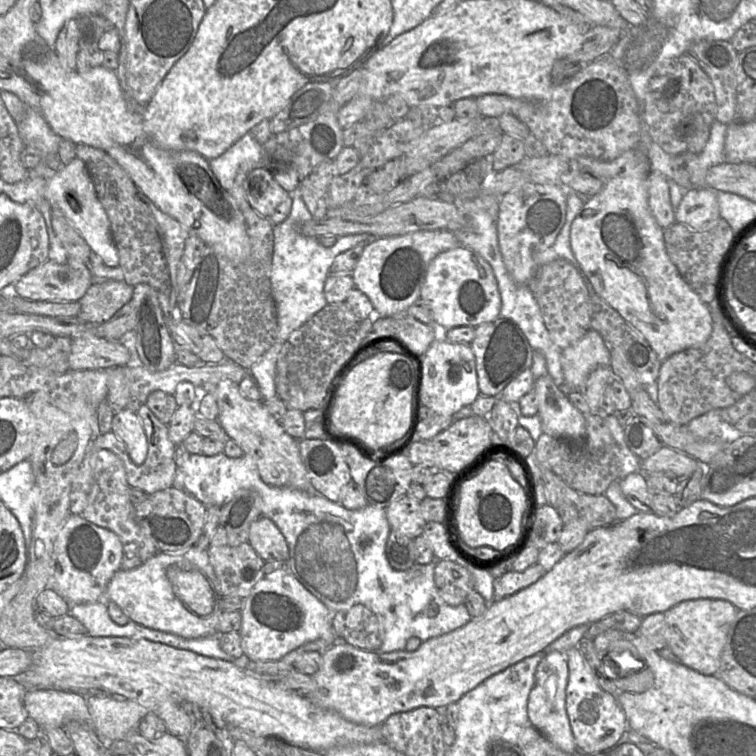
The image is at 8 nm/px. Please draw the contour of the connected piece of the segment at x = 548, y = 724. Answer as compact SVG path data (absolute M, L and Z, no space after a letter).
M549 651L544 654L535 674L535 684L528 698L528 718L530 723L562 751L578 752L569 718L566 712L566 687L569 669L565 653Z

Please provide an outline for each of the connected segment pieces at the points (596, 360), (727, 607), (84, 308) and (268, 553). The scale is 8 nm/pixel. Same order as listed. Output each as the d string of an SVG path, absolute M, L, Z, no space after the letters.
M588 330L583 337L561 351L561 367L565 385L574 391L579 391L592 371L599 366L608 366L610 351L599 333Z
M722 599L682 601L664 612L665 640L679 661L704 675L716 675L727 634L738 609Z
M107 280L92 284L79 301L77 318L88 324L109 321L133 297L134 286L124 281Z
M264 516L251 524L248 543L264 561L287 561L289 557L289 549L283 534L275 523Z

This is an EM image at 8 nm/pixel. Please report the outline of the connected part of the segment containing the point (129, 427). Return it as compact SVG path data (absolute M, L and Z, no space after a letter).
M127 409L115 413L111 432L125 443L129 455L135 464L140 465L145 461L148 452L148 442L137 413Z

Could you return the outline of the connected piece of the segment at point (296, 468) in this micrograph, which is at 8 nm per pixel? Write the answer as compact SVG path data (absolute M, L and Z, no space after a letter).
M229 379L220 381L213 390L201 393L211 393L215 397L218 405L217 421L229 439L251 456L263 482L270 486L315 493L300 457L298 440L284 431L280 422L267 411L263 400L245 398L238 385Z

